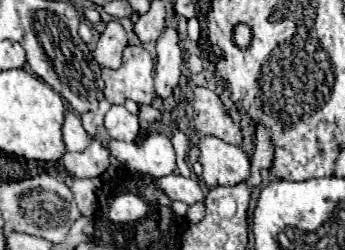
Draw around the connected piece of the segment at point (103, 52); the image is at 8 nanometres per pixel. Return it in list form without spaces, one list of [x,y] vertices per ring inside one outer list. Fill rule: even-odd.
[[[110,21],[98,39],[98,45],[94,49],[94,59],[102,67],[118,69],[122,63],[122,51],[126,45],[128,45],[128,33],[118,21]]]

